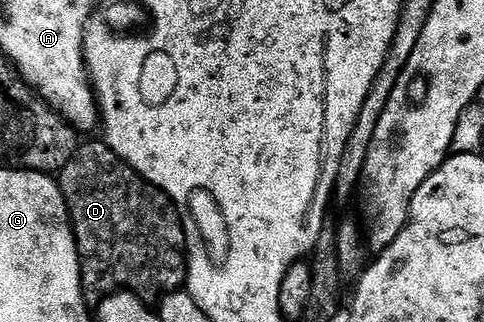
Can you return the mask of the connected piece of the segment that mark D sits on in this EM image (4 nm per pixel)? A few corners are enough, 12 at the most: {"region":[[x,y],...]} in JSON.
{"region":[[102,140],[60,172],[82,294],[183,289],[179,207]]}

